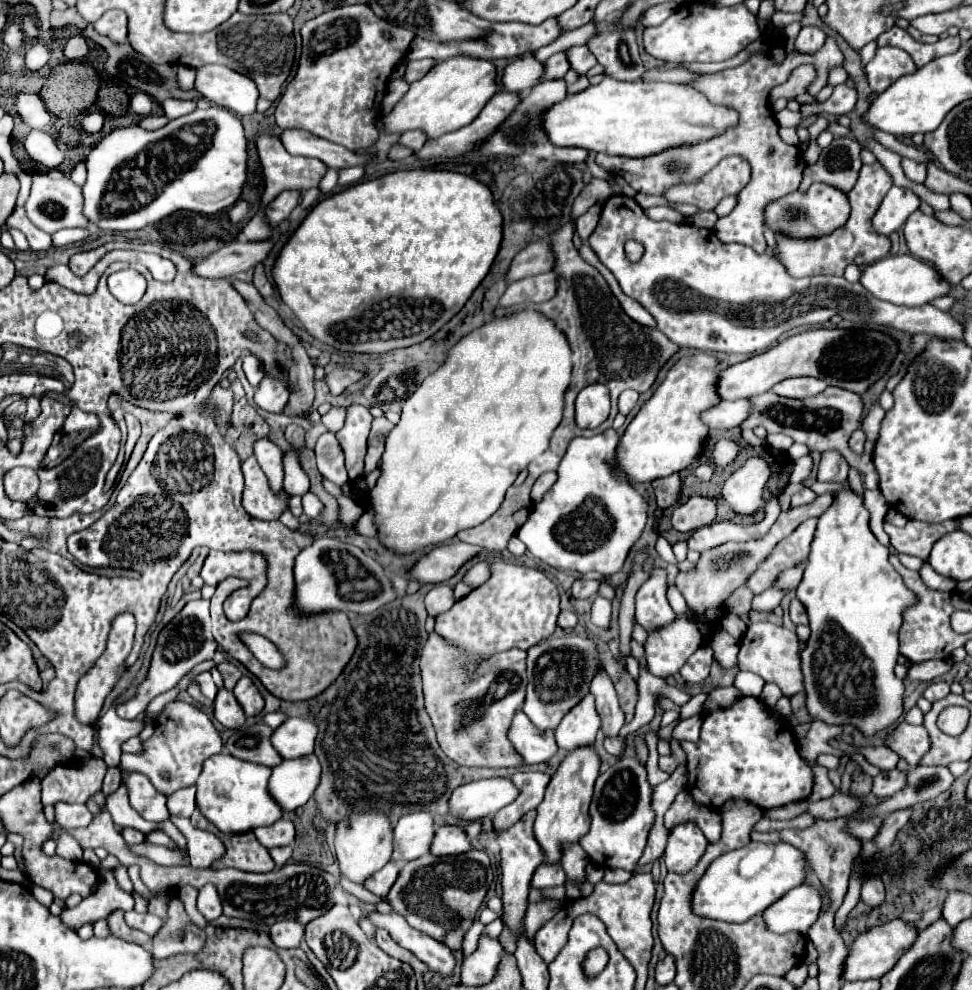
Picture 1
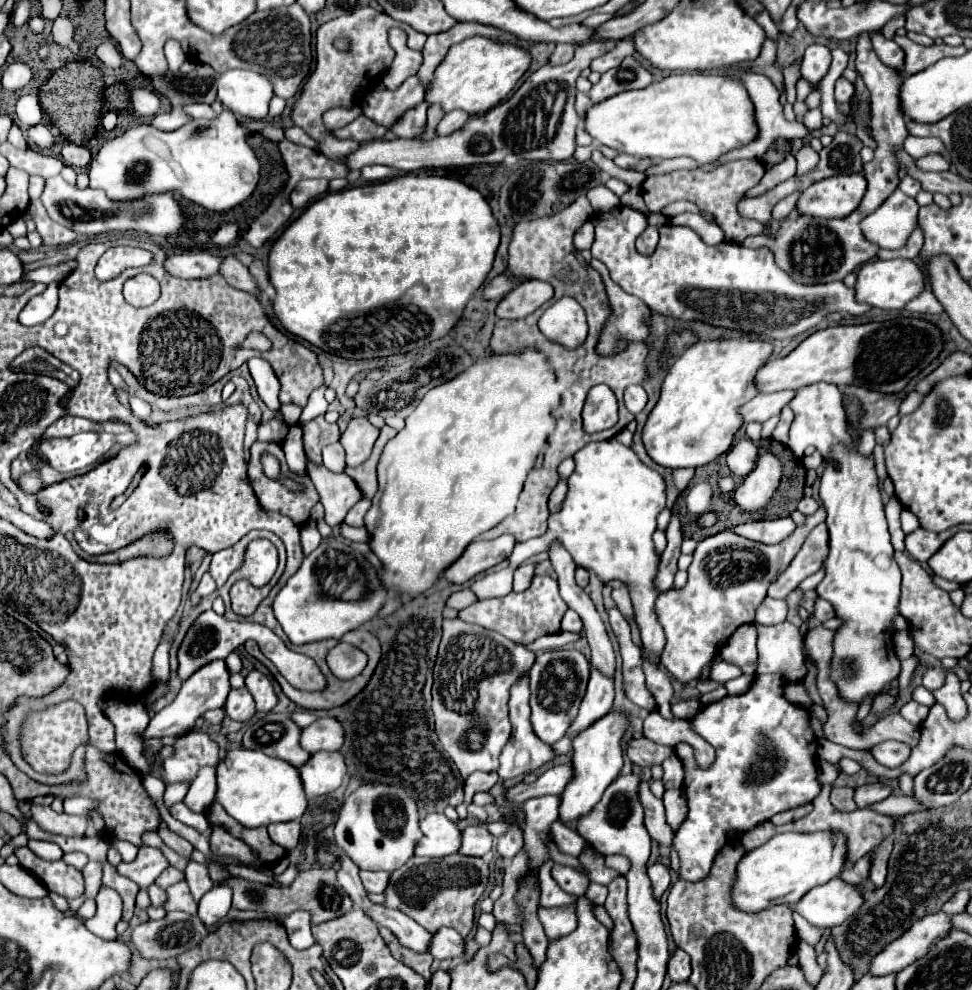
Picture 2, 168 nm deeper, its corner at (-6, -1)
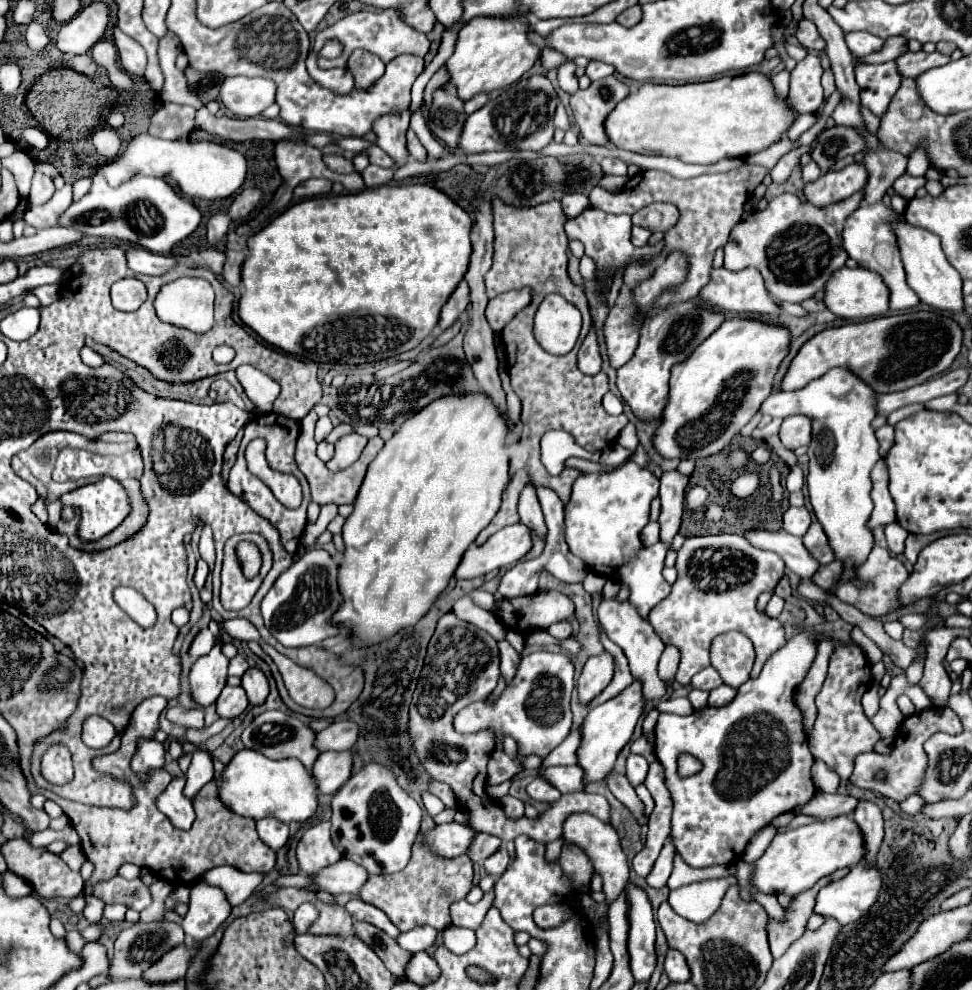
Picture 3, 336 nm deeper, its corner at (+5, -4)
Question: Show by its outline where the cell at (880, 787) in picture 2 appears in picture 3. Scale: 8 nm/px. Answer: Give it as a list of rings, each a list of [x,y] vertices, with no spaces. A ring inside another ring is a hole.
[[[817,793],[811,801],[797,807],[795,813],[803,813],[815,819],[829,819],[837,815],[851,815],[857,807],[857,799],[851,795],[839,795],[839,793]]]

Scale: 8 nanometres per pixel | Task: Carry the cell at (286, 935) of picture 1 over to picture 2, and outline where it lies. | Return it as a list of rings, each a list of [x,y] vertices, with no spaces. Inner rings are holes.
[[[298,910],[290,916],[286,916],[282,920],[286,932],[288,932],[288,940],[296,950],[304,950],[310,948],[314,944],[312,932],[310,932],[310,914],[304,910]]]

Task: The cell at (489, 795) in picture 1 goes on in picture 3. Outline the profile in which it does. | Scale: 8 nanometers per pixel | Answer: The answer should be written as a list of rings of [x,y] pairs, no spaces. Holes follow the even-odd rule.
[[[579,765],[573,767],[549,767],[541,773],[549,783],[553,783],[561,793],[573,793],[573,791],[585,791],[585,773],[581,773]]]

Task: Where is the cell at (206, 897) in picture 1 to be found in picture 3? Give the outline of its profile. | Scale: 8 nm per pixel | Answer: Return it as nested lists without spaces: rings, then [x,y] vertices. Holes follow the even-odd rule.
[[[203,881],[190,889],[189,911],[183,917],[183,931],[191,941],[203,941],[211,937],[219,925],[231,915],[231,903],[219,887]]]

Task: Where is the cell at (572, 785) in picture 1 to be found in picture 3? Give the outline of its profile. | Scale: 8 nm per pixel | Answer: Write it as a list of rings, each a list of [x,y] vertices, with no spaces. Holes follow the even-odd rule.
[[[633,681],[629,685],[629,689],[621,691],[617,697],[601,703],[595,709],[589,711],[589,715],[585,717],[583,727],[581,727],[583,741],[581,741],[581,747],[577,751],[579,765],[585,769],[587,783],[593,783],[593,781],[603,779],[605,773],[609,773],[613,769],[619,751],[629,743],[629,739],[631,739],[631,735],[635,731],[635,725],[637,725],[639,717],[643,715],[645,705],[647,705],[647,701],[643,699],[641,683],[639,681]]]

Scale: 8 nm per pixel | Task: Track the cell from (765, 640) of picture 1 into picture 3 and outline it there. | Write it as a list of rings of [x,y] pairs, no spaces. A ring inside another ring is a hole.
[[[717,533],[717,535],[699,535],[699,537],[687,537],[683,547],[677,551],[677,581],[673,583],[673,591],[669,597],[665,597],[661,603],[657,603],[651,613],[649,613],[649,621],[655,629],[655,633],[663,639],[665,645],[675,645],[681,651],[681,663],[679,663],[679,671],[675,681],[681,685],[689,685],[691,677],[695,673],[699,673],[701,669],[709,667],[709,647],[711,641],[727,631],[741,631],[745,633],[757,651],[757,659],[753,665],[753,673],[751,677],[755,679],[761,673],[763,663],[785,645],[785,631],[783,625],[777,619],[765,617],[761,615],[755,605],[757,605],[757,597],[763,591],[775,591],[777,583],[781,581],[781,577],[785,575],[785,563],[779,555],[775,553],[755,553],[755,547],[741,535],[735,533]]]

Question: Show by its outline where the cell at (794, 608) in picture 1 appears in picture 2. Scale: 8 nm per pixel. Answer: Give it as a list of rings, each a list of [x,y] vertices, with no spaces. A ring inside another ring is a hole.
[[[816,598],[816,602],[814,602],[814,618],[818,622],[826,622],[828,618],[834,618],[832,604],[826,602],[826,600],[822,600],[822,598]]]

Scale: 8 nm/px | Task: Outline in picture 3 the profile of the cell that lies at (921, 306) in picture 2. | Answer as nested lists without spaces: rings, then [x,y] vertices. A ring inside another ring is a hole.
[[[881,203],[861,205],[857,211],[853,211],[845,219],[845,227],[843,227],[843,249],[863,269],[875,271],[875,273],[879,273],[883,277],[885,285],[889,287],[889,309],[891,311],[905,311],[905,309],[917,307],[919,297],[905,283],[905,271],[903,271],[903,263],[899,259],[899,247],[897,247],[893,229],[889,225],[891,219],[893,219],[893,213],[889,211],[889,207],[885,207]]]

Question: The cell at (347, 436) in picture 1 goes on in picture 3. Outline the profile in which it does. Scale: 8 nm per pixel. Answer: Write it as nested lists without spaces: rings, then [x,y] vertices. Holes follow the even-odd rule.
[[[351,433],[351,435],[341,437],[335,443],[333,459],[325,463],[327,469],[329,471],[343,471],[343,469],[347,469],[349,465],[353,465],[359,459],[359,455],[365,449],[365,445],[367,445],[367,439],[361,437],[359,433]]]

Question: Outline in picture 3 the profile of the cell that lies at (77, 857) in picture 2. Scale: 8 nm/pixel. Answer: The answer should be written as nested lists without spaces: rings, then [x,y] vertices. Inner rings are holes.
[[[71,845],[69,849],[65,849],[65,851],[61,853],[61,859],[63,859],[73,871],[79,871],[81,865],[83,865],[83,861],[85,861],[85,853],[83,853],[81,845]]]

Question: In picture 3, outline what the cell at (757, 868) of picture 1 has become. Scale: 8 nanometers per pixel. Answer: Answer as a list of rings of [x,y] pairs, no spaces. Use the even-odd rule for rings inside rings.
[[[839,815],[825,821],[813,821],[793,831],[775,835],[765,855],[753,863],[755,873],[751,883],[763,893],[787,893],[795,897],[813,887],[821,877],[831,875],[837,869],[853,867],[865,857],[865,841],[861,829],[851,817]]]

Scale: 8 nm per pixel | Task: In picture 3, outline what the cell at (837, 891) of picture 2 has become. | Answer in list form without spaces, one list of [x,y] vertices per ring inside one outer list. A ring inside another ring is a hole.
[[[859,863],[859,865],[851,867],[851,871],[843,879],[833,881],[819,891],[817,903],[815,903],[815,913],[823,915],[823,917],[833,917],[843,925],[859,921],[877,903],[881,885],[883,885],[883,881],[881,881],[881,871],[879,871],[877,863],[873,863],[871,867]]]

